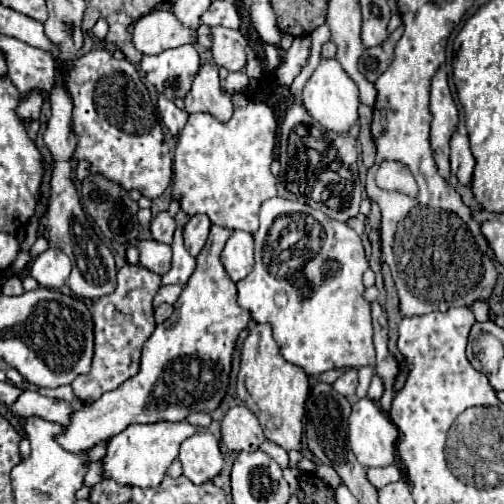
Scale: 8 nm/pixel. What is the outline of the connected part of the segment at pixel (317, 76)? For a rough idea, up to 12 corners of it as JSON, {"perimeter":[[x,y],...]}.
{"perimeter":[[321,60],[303,88],[307,114],[345,134],[359,92],[341,64]]}

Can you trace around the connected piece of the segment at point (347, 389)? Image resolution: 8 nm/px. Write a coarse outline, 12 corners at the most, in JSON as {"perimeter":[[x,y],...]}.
{"perimeter":[[347,370],[333,388],[343,396],[355,394],[357,370]]}

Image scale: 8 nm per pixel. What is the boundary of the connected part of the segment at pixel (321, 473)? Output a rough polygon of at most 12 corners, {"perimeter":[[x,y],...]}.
{"perimeter":[[331,466],[317,468],[319,476],[331,488],[339,488],[343,480]]}

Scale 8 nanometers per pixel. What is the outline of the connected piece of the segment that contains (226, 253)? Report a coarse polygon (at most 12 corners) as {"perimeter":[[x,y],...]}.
{"perimeter":[[235,230],[221,262],[233,282],[243,280],[255,264],[253,236]]}

